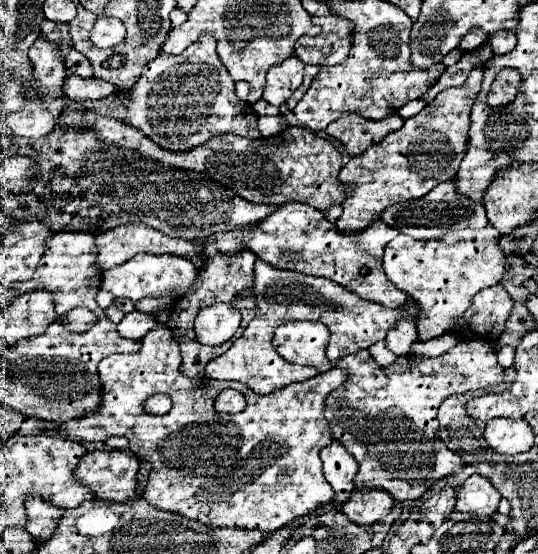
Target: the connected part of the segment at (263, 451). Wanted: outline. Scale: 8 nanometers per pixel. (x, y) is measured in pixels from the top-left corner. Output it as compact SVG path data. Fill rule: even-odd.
M161 323L155 325L142 339L142 347L135 354L113 354L99 363L101 377L101 407L85 419L73 419L73 423L45 423L41 419L25 419L17 435L39 435L45 431L59 431L69 437L86 442L104 442L106 438L127 437L129 449L139 459L149 459L153 471L145 489L147 503L179 513L187 519L199 521L211 527L259 527L263 533L273 533L289 521L315 511L321 503L329 503L329 483L321 471L321 447L333 441L329 423L323 417L327 395L345 381L345 371L333 369L313 379L293 383L271 395L257 395L249 387L237 381L215 381L215 379L187 379L179 373L181 351L169 329ZM223 389L237 389L245 395L247 407L237 415L219 415L213 407L217 393ZM153 393L169 393L173 409L167 415L145 415L143 401Z

